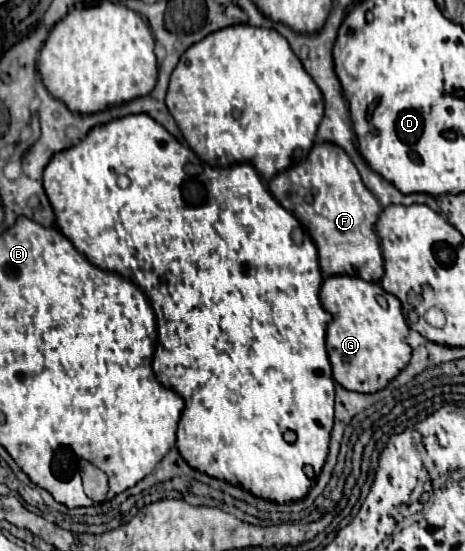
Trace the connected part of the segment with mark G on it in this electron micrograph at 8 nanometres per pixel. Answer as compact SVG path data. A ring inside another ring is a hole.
M329 276L321 286L319 298L323 308L331 314L331 322L327 326L327 352L337 384L345 390L373 394L383 390L405 370L411 360L411 346L407 342L409 326L403 316L401 302L395 296L385 294L379 284L365 282L361 278ZM379 296L387 300L387 306L377 302Z

